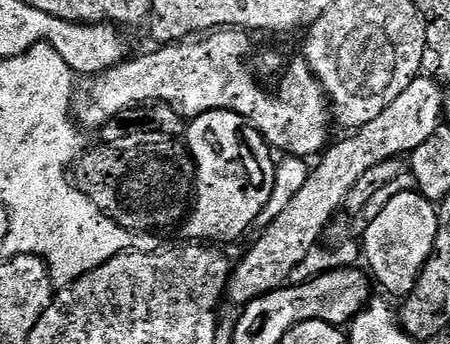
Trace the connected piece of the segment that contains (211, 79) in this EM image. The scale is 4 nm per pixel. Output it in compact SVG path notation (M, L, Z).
M223 27L187 42L157 47L157 52L148 52L137 60L125 59L123 64L99 73L89 83L93 84L85 90L84 97L75 101L75 119L85 129L100 128L115 116L123 117L131 108L153 102L171 104L185 118L226 110L253 124L273 149L281 148L281 153L303 158L323 153L329 143L328 132L324 128L312 128L320 120L322 89L307 61L298 58L292 65L289 63L279 77L280 89L276 96L271 96L244 61L252 48L247 35L251 36L239 27Z

